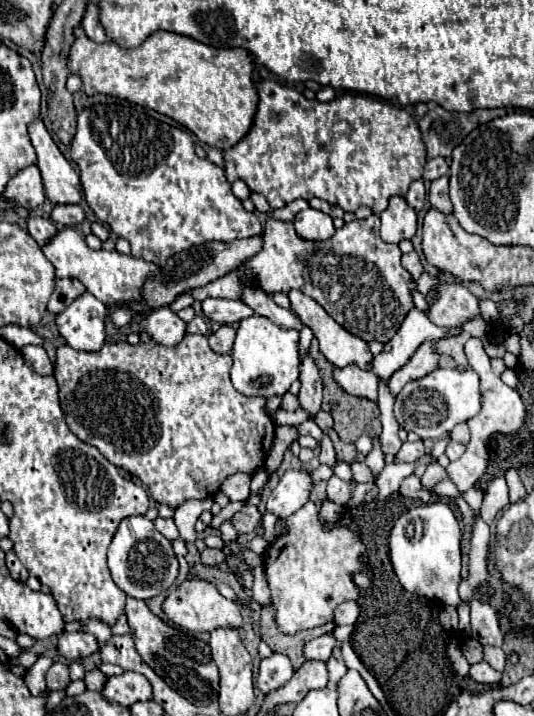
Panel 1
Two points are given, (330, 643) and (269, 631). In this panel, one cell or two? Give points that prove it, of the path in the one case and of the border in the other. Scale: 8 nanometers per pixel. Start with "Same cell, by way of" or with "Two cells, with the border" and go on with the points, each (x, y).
Two cells, with the border (306, 661), (303, 654), (304, 643), (322, 635), (331, 634)

